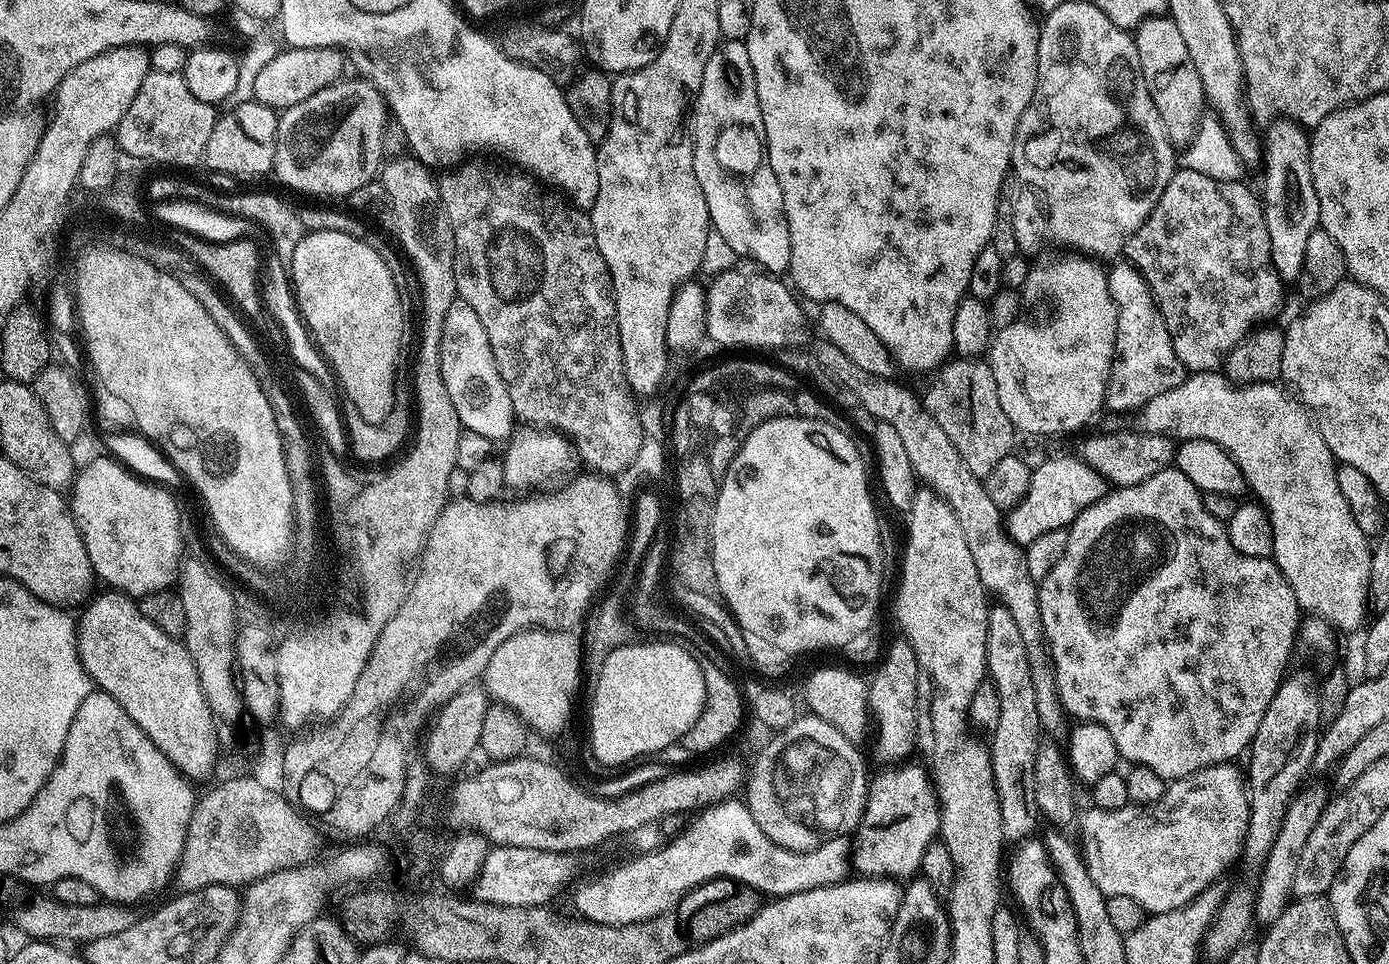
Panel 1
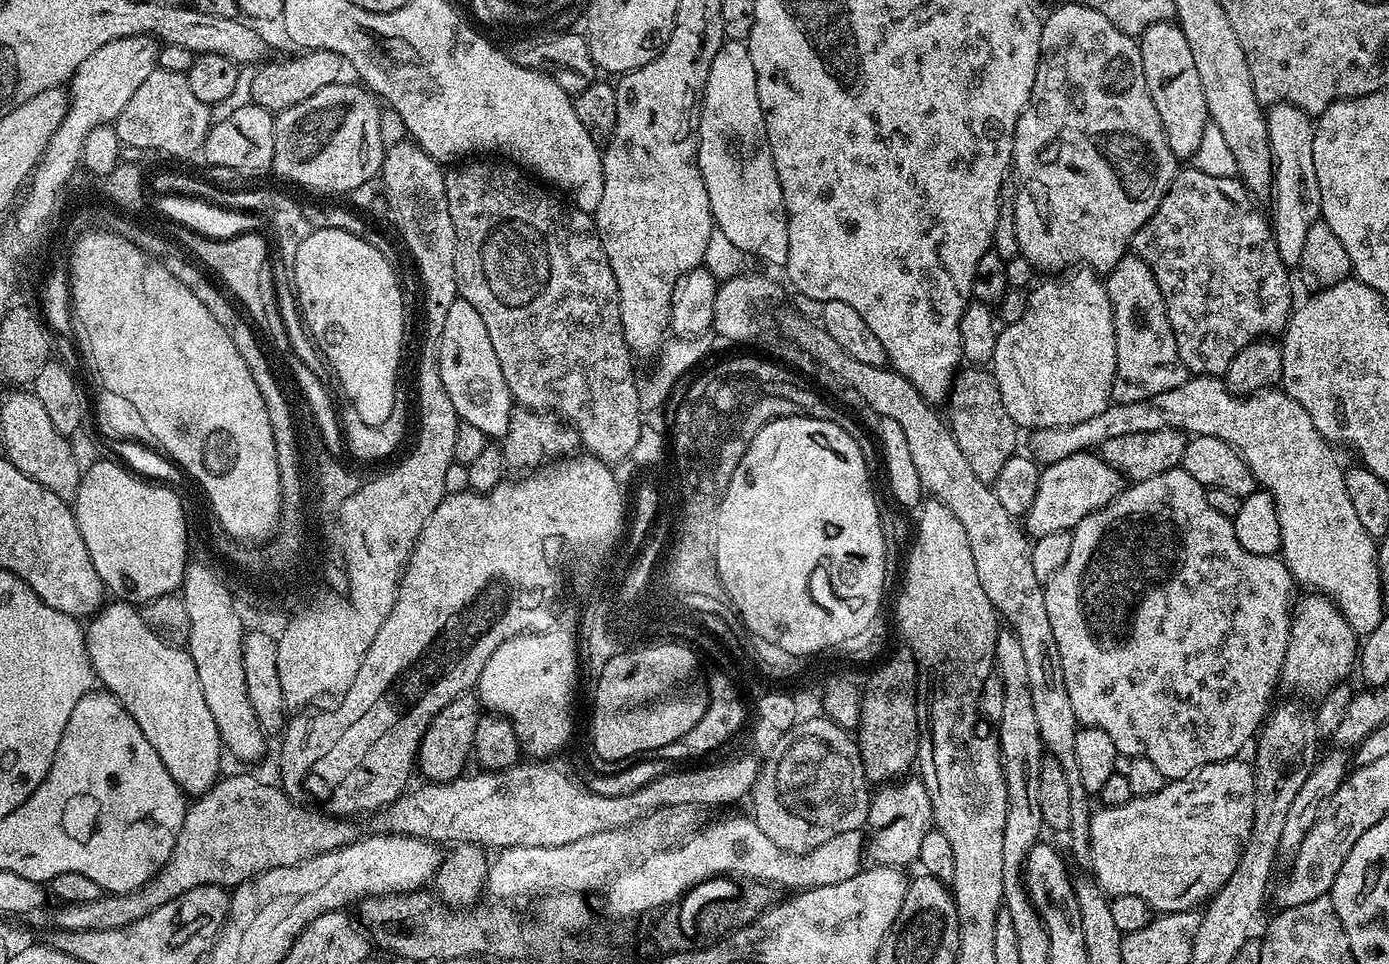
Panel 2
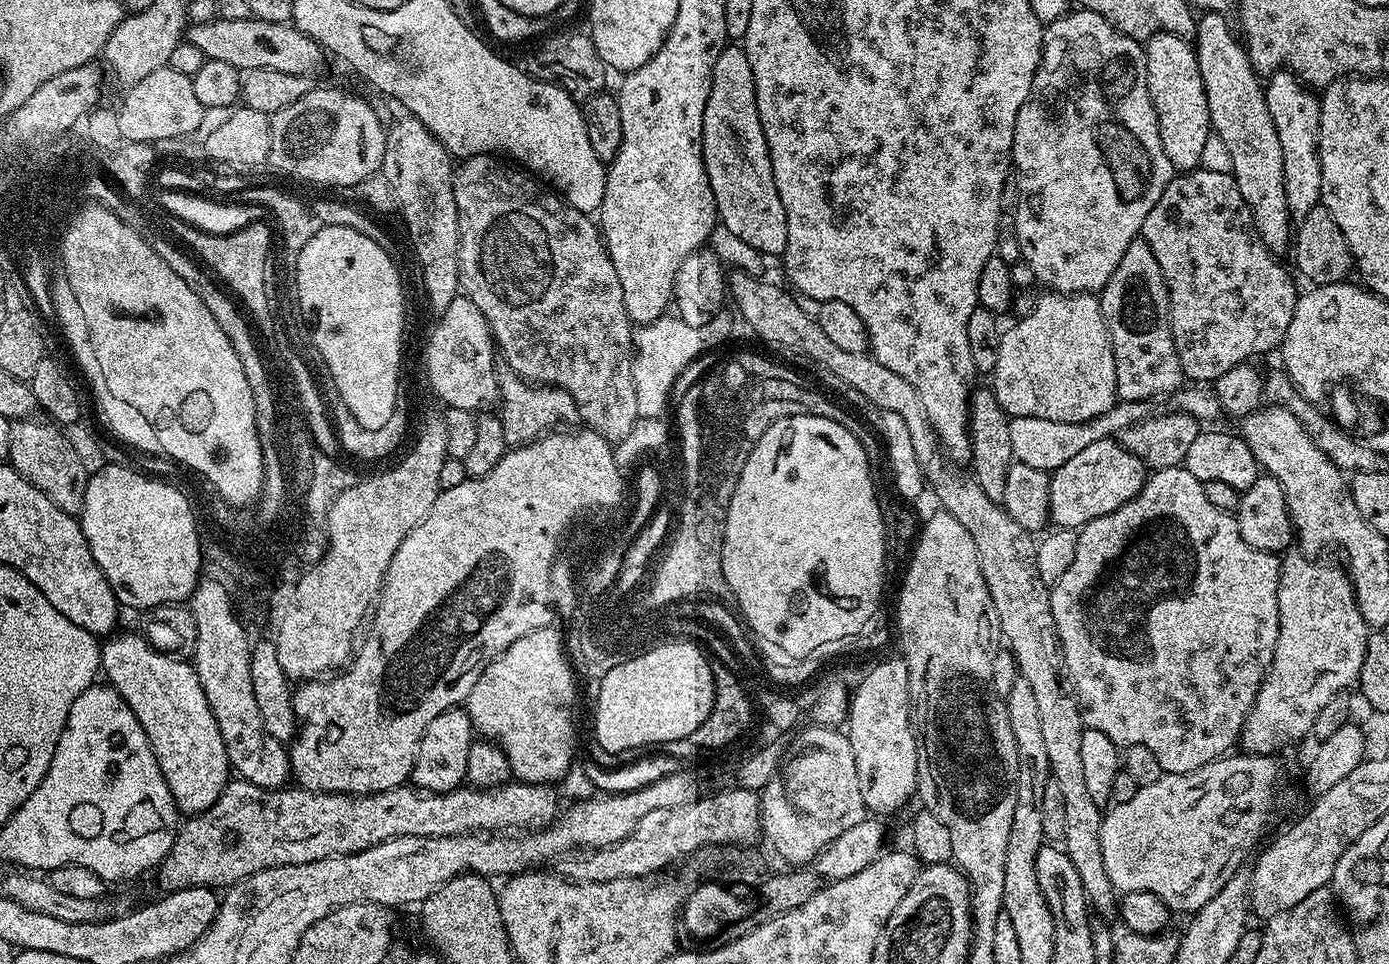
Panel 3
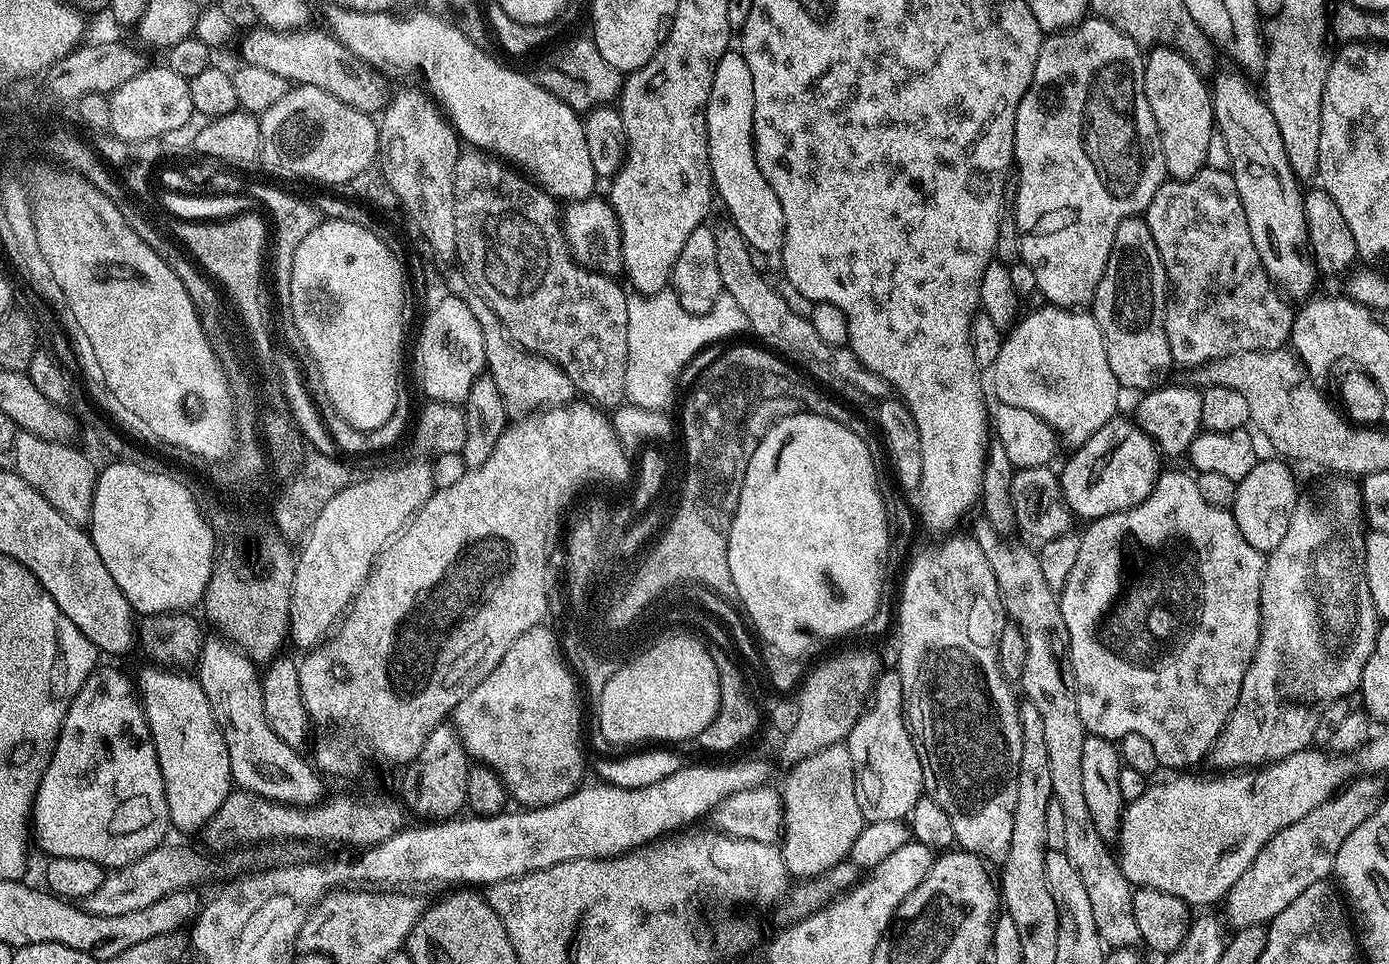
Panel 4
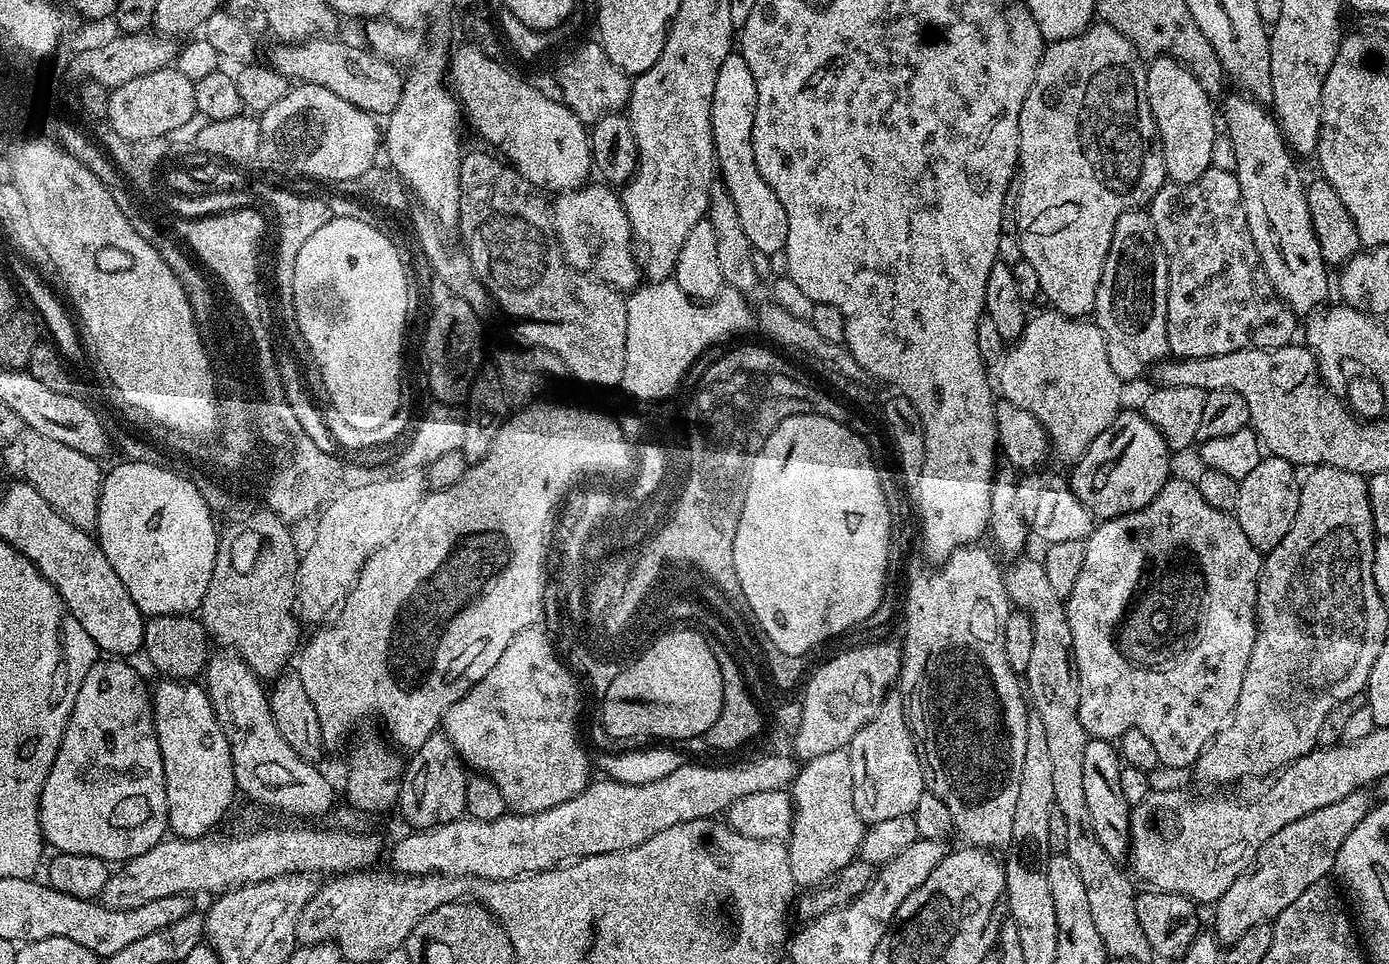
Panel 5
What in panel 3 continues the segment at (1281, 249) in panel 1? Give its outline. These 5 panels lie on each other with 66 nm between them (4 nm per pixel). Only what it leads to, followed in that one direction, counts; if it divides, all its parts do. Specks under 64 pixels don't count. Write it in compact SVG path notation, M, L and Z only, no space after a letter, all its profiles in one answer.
M1277 70L1267 77L1264 101L1270 106L1270 118L1274 118L1274 130L1278 130L1278 142L1282 142L1282 170L1286 202L1293 217L1304 217L1308 211L1320 204L1322 170L1320 169L1320 96L1305 86L1287 70Z

